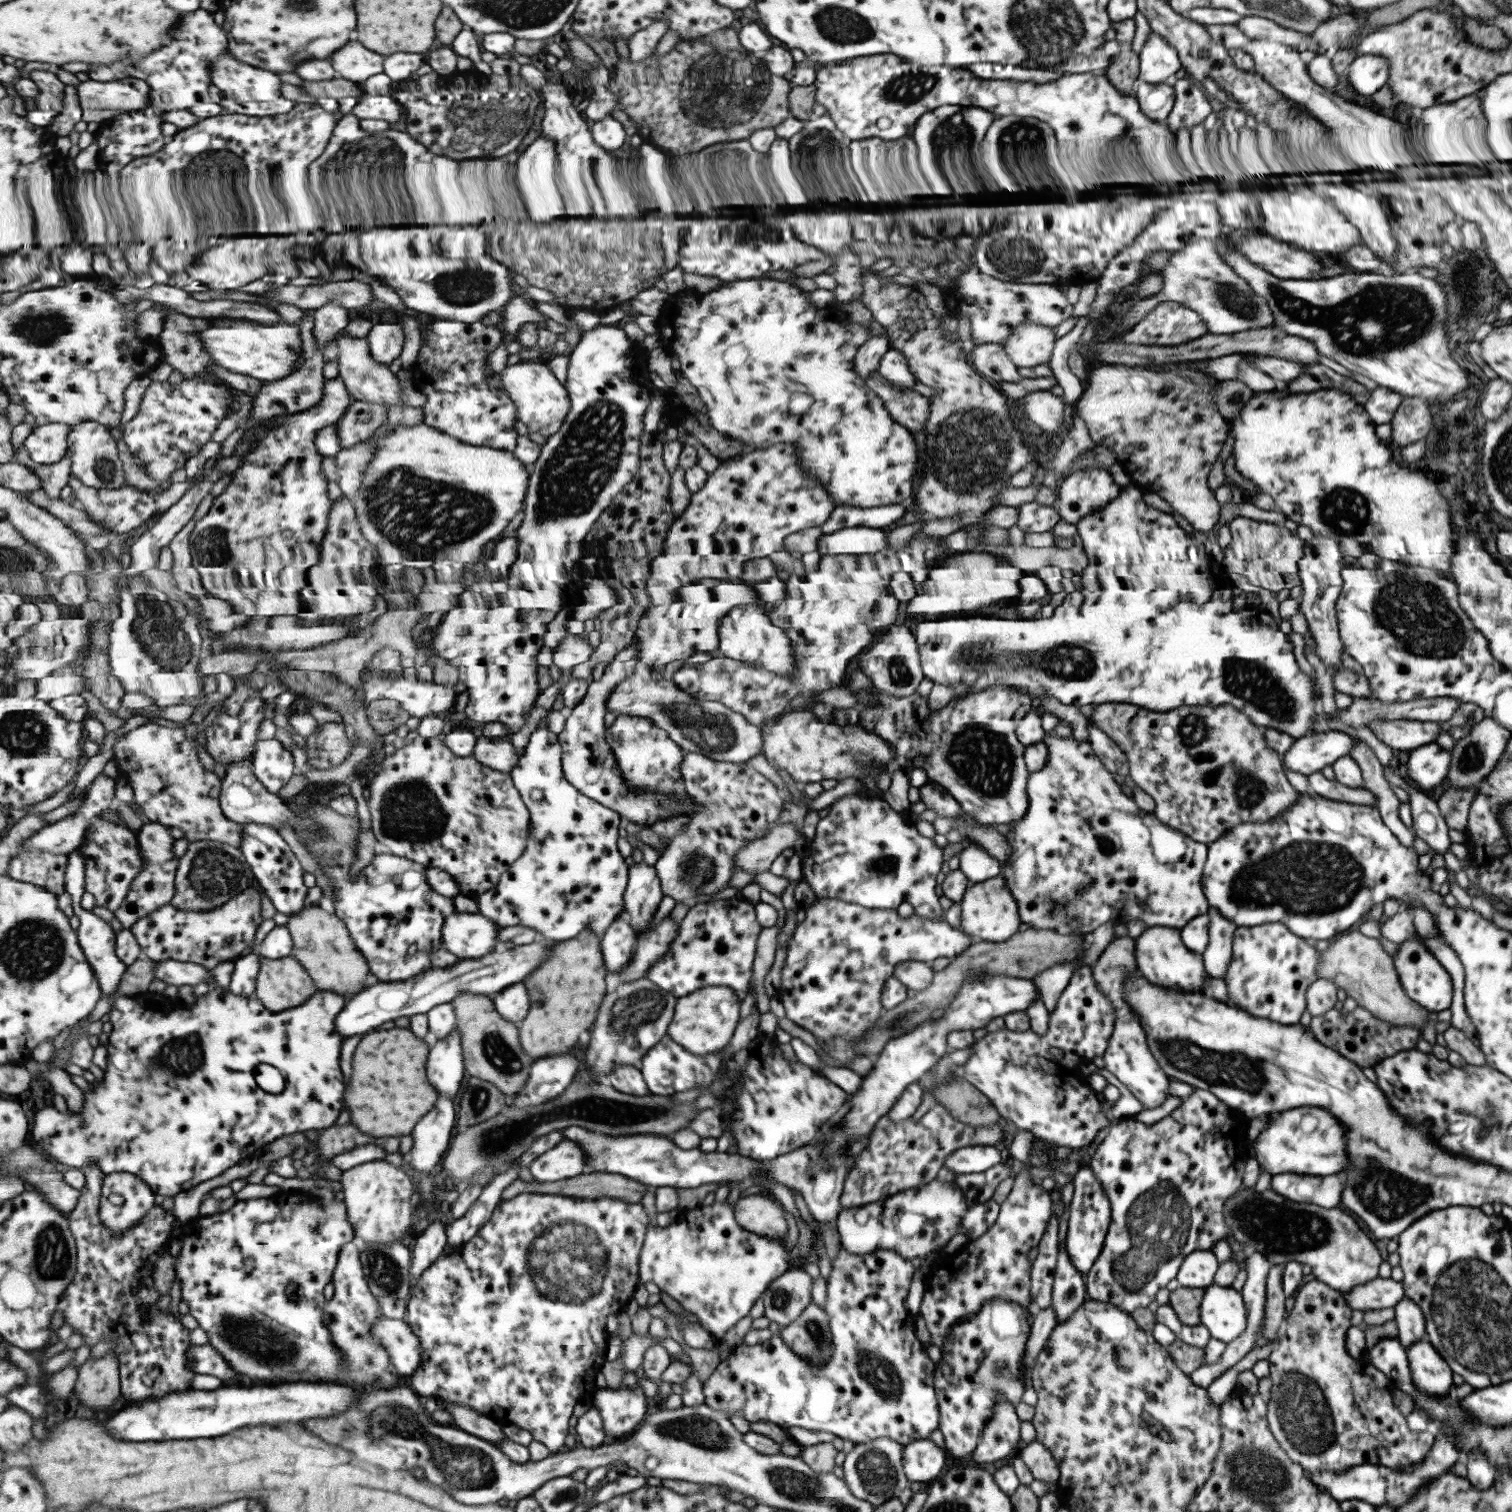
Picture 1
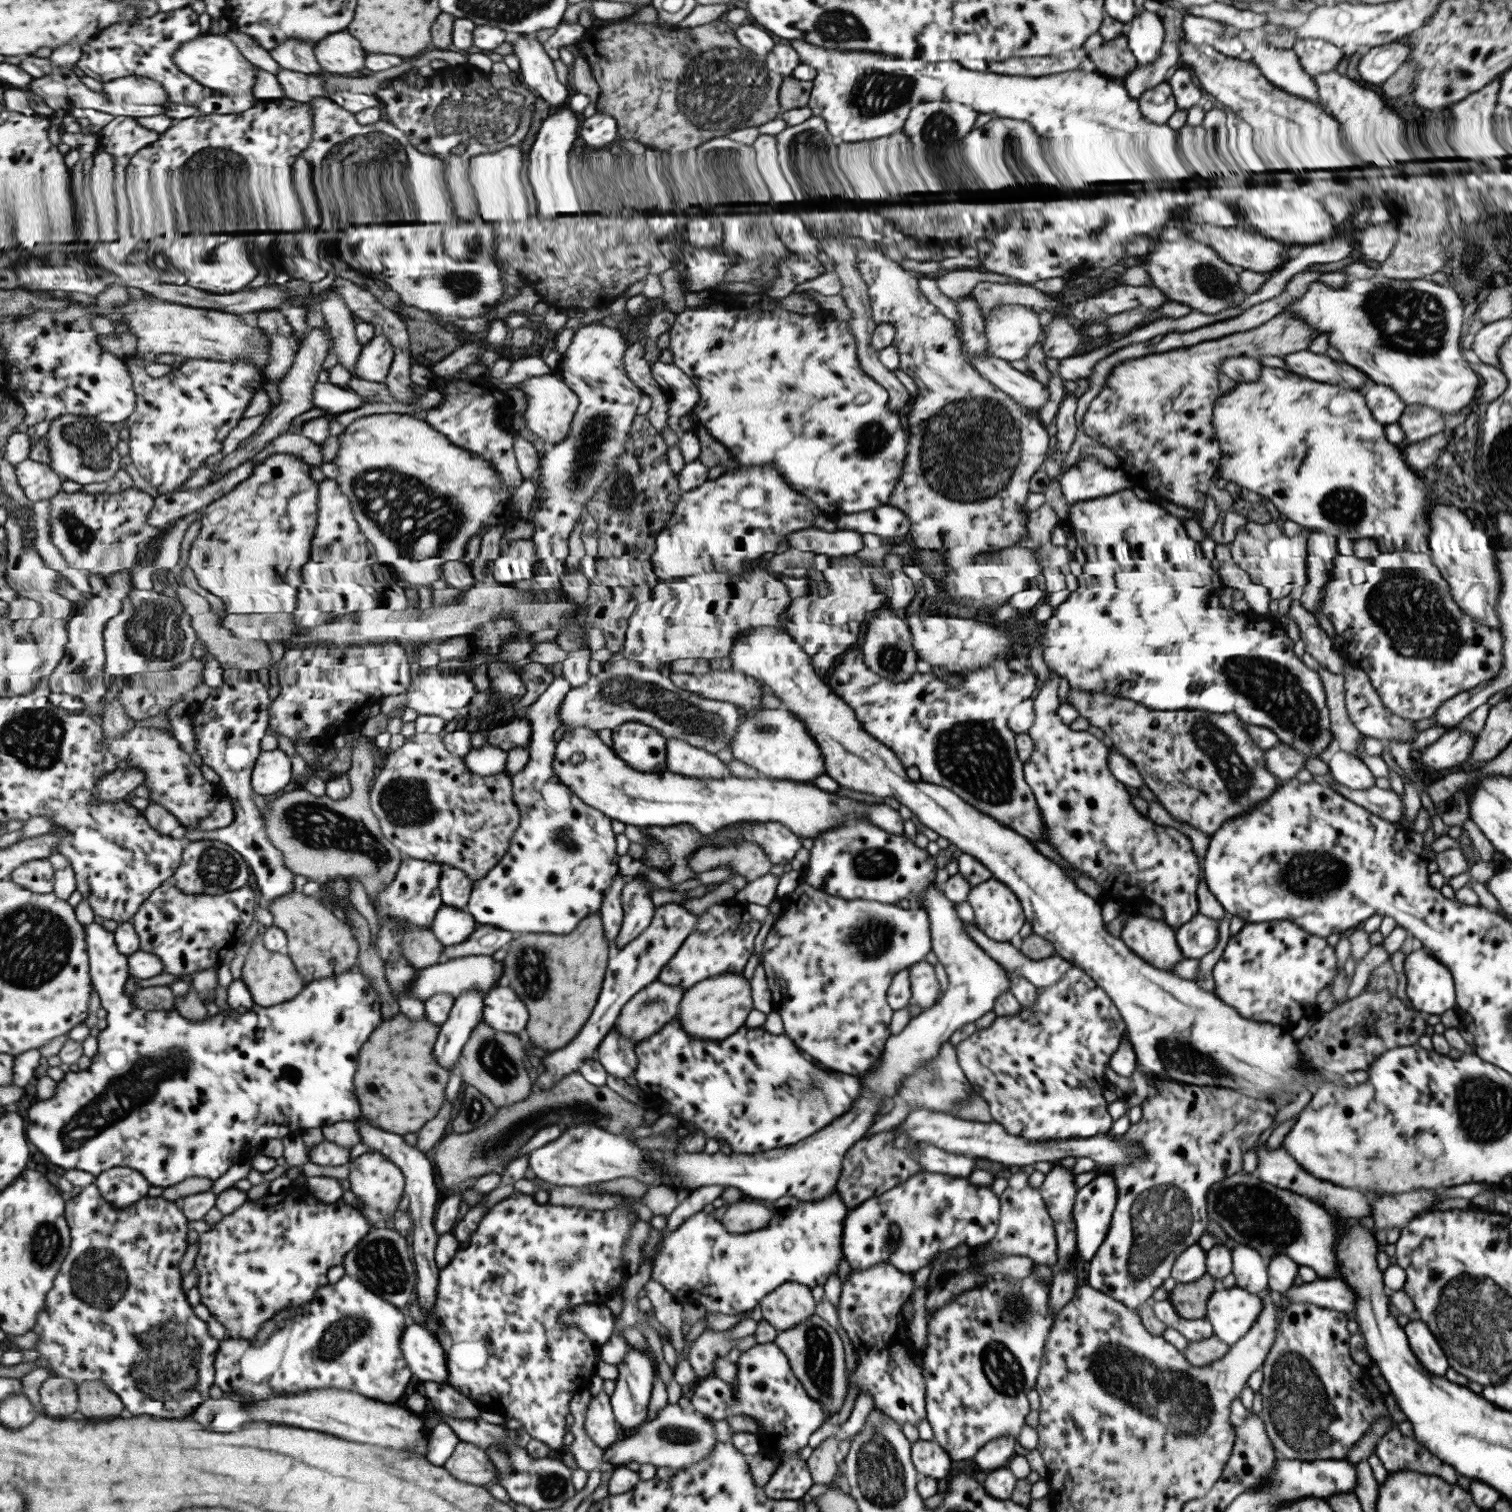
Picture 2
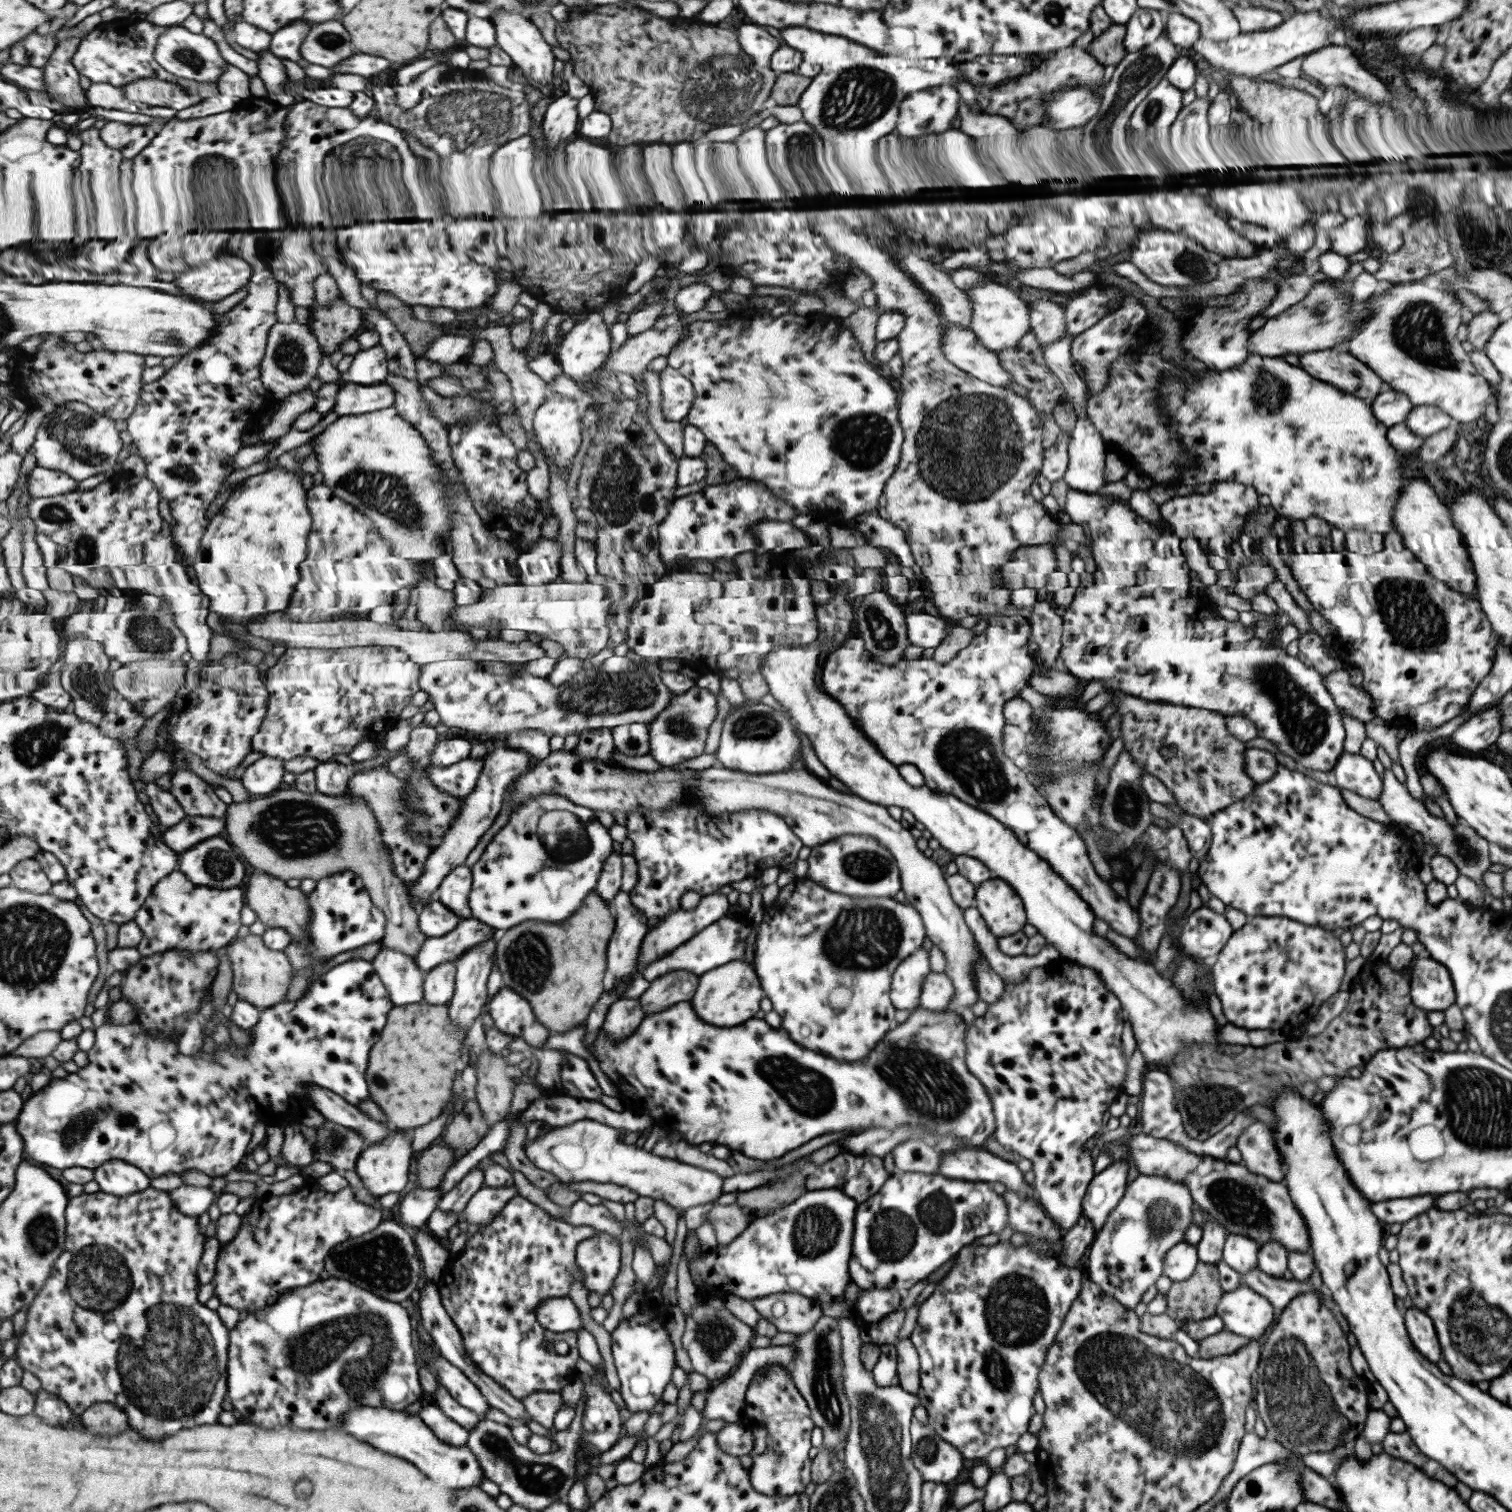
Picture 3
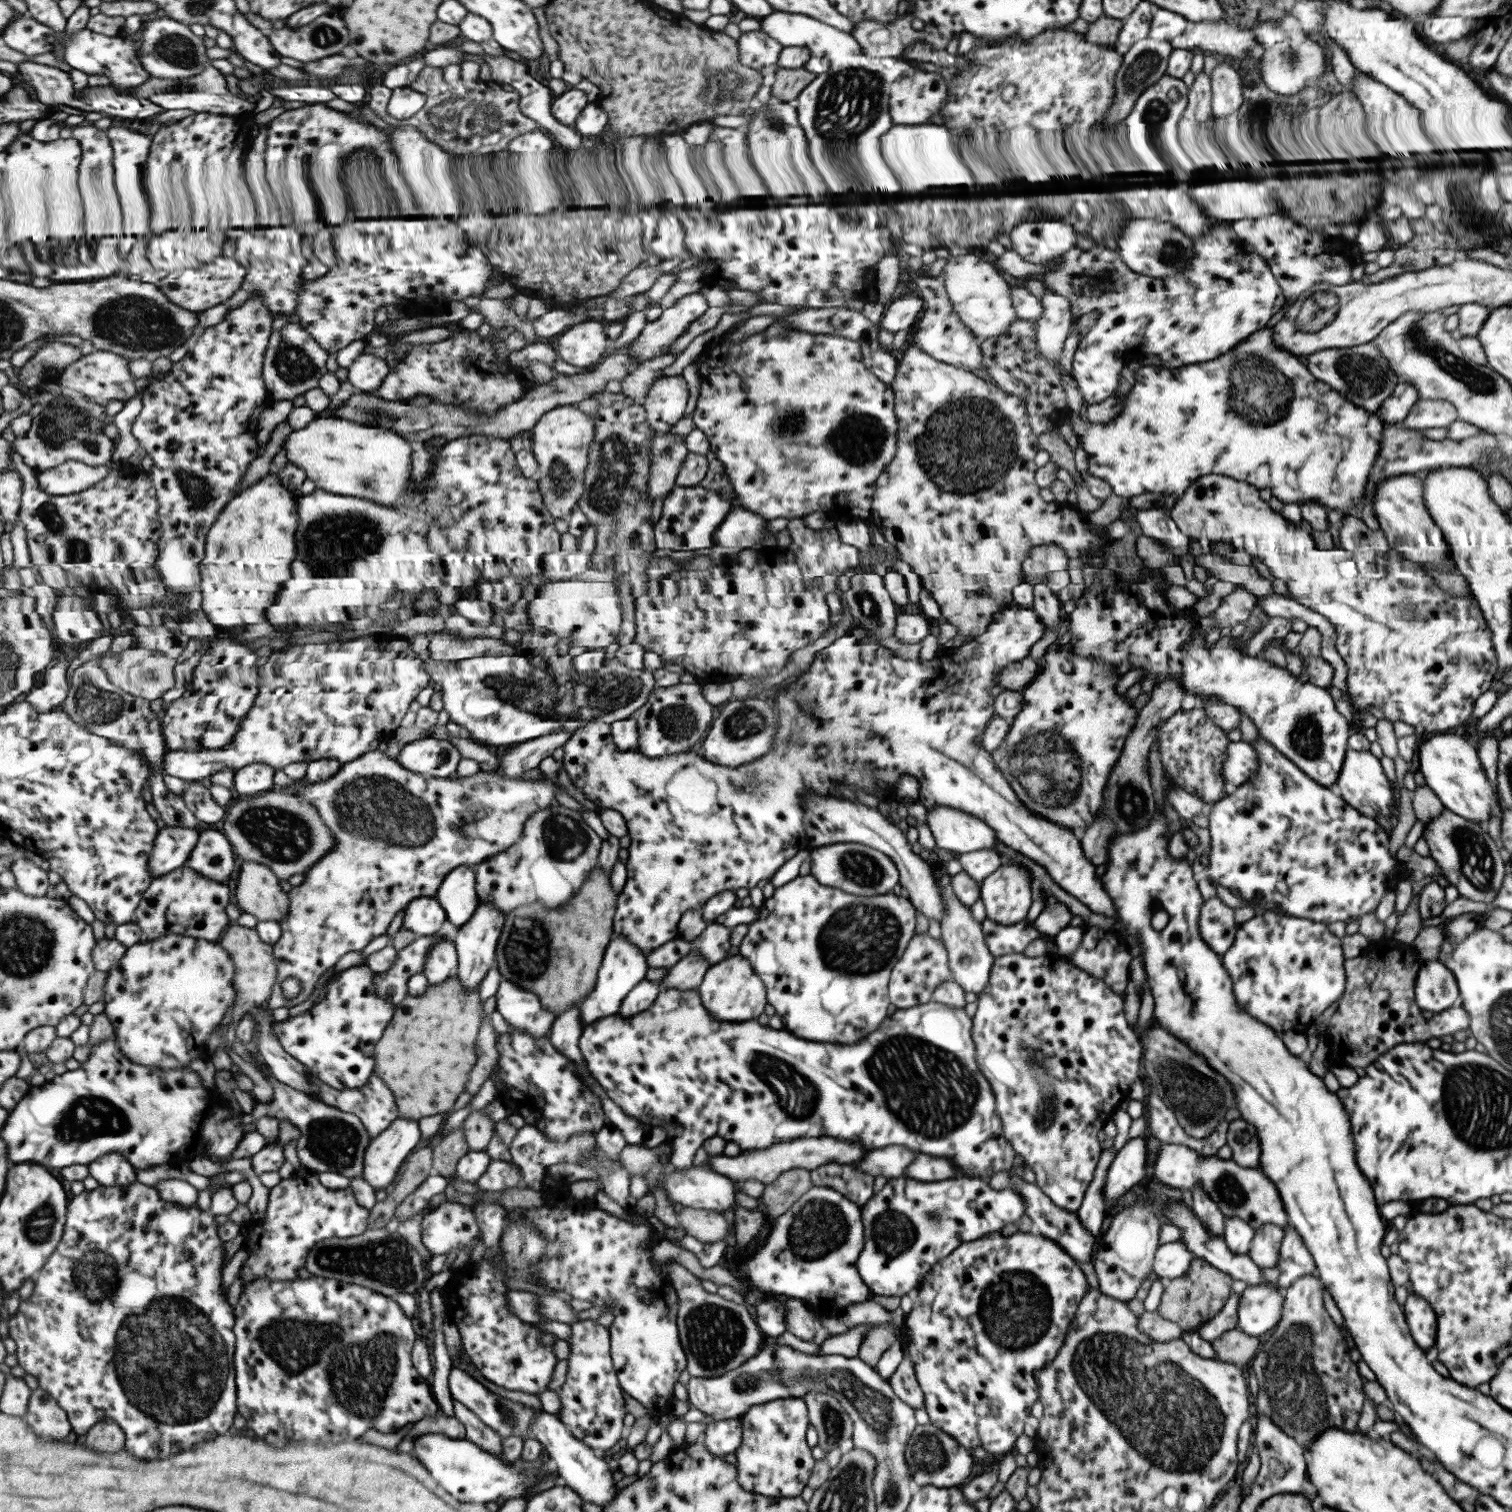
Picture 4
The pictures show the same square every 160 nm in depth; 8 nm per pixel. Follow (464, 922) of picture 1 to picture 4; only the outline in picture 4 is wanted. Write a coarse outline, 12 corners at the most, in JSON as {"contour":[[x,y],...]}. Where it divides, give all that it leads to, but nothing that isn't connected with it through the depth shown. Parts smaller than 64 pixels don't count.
{"contour":[[435,897],[413,899],[403,927],[431,936],[448,920]]}

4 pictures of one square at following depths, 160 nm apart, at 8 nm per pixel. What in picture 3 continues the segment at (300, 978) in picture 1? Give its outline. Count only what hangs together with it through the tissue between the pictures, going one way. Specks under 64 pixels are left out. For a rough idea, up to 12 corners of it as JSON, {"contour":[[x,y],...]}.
{"contour":[[262,935],[237,937],[224,952],[237,1000],[266,1009],[295,975],[285,952]]}

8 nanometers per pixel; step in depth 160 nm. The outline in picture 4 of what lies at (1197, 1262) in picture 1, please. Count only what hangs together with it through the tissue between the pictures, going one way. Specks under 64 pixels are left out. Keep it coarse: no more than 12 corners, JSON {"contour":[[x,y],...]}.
{"contour":[[1182,1242],[1161,1244],[1151,1271],[1161,1280],[1181,1276],[1194,1256]]}

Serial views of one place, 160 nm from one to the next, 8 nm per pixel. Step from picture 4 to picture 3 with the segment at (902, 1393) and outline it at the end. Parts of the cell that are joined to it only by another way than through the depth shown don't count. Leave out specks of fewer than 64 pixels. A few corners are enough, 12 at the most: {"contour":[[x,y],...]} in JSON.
{"contour":[[909,1338],[896,1348],[896,1378],[905,1392],[919,1388],[918,1354]]}

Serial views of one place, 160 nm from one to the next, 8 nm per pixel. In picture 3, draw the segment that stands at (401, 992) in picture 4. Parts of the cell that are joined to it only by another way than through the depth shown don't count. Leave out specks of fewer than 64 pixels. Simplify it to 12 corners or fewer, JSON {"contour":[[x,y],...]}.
{"contour":[[473,917],[454,931],[429,937],[414,959],[428,973],[498,937]]}

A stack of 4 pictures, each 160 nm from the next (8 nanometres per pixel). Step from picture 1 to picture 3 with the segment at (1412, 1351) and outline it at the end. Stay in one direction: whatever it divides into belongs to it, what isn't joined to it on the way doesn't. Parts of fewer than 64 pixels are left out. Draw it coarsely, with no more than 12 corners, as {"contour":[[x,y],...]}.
{"contour":[[1412,1306],[1404,1325],[1417,1352],[1436,1364],[1441,1351],[1432,1320]]}

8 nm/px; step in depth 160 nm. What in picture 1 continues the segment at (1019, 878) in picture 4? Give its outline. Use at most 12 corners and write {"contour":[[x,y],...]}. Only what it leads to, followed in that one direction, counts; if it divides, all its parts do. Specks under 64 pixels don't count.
{"contour":[[1002,876],[972,883],[959,905],[960,930],[1004,942],[1021,922]]}

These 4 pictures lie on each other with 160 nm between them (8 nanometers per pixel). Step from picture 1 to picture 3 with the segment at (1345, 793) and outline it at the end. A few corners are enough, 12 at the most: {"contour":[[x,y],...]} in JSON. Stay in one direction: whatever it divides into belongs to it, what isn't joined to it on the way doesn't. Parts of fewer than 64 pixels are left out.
{"contour":[[1385,769],[1377,802],[1402,823],[1470,878],[1484,908],[1503,913],[1486,894],[1489,843],[1464,820],[1452,827],[1412,798]]}

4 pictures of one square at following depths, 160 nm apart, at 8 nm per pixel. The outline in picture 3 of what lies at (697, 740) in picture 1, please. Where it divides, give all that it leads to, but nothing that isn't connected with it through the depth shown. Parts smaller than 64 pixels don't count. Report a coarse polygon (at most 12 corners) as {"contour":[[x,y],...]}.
{"contour":[[605,658],[553,686],[471,659],[423,666],[443,724],[489,745],[648,725],[675,698]]}

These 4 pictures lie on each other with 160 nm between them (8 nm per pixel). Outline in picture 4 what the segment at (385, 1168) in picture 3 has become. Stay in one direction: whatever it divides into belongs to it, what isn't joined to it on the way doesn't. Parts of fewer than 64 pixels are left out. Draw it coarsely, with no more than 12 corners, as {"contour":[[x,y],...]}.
{"contour":[[401,1116],[367,1148],[363,1179],[391,1186],[423,1139],[420,1121]]}

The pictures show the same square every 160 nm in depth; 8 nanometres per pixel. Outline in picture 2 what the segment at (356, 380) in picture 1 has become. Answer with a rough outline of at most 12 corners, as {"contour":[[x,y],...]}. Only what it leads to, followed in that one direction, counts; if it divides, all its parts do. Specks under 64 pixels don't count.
{"contour":[[327,288],[319,310],[331,352],[356,374],[364,346],[344,296]]}

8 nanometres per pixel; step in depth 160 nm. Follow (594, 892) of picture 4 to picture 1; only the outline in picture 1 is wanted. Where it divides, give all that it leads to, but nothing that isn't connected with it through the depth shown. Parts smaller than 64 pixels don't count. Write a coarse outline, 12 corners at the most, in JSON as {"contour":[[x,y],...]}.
{"contour":[[600,936],[557,941],[525,980],[535,1060],[573,1051],[605,992]]}

